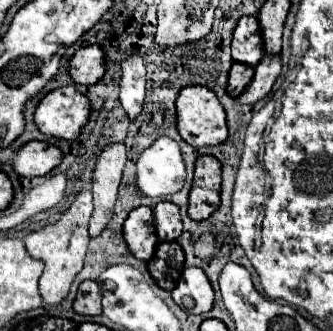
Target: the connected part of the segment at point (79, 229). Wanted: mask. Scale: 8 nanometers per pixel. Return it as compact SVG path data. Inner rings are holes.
M82 189L78 193L78 197L74 199L74 203L64 211L64 215L56 223L50 223L38 231L32 231L24 239L28 253L46 263L44 273L40 277L40 295L42 295L44 303L48 303L48 305L56 305L66 297L74 277L82 269L86 247L90 241L90 237L88 237L90 215L92 215L92 191Z

